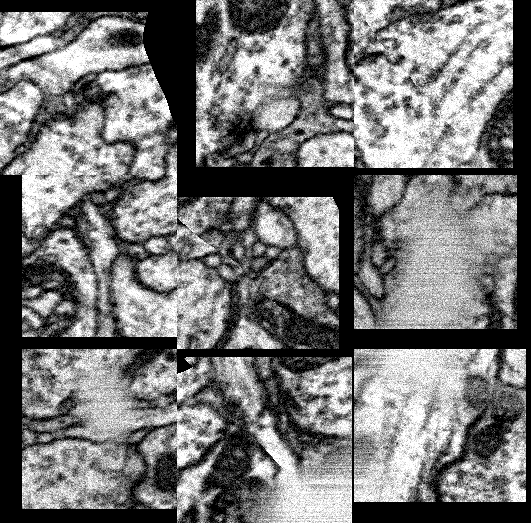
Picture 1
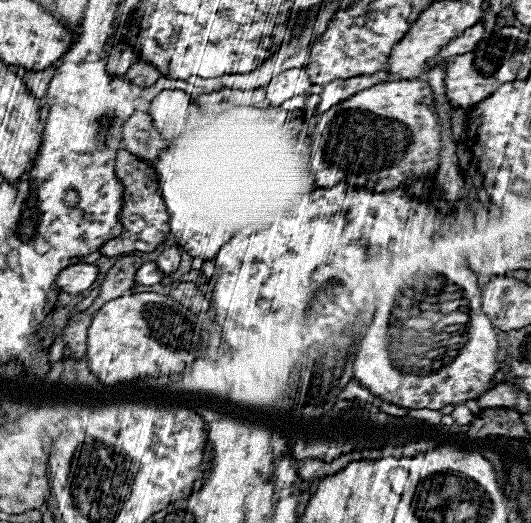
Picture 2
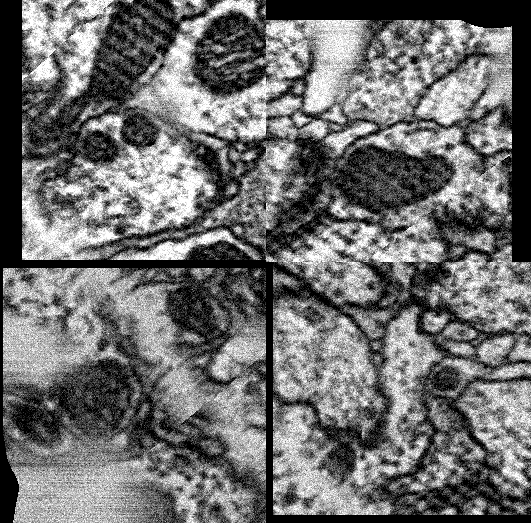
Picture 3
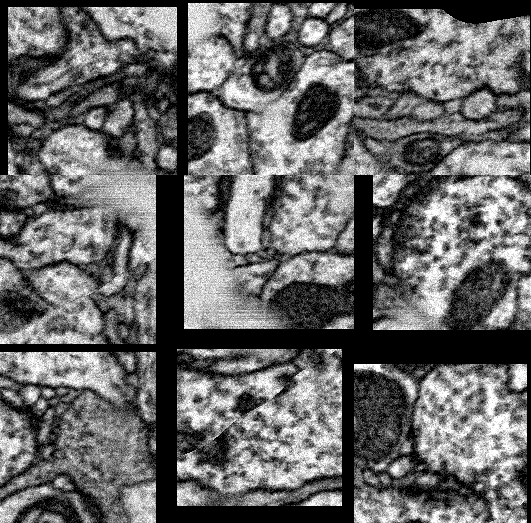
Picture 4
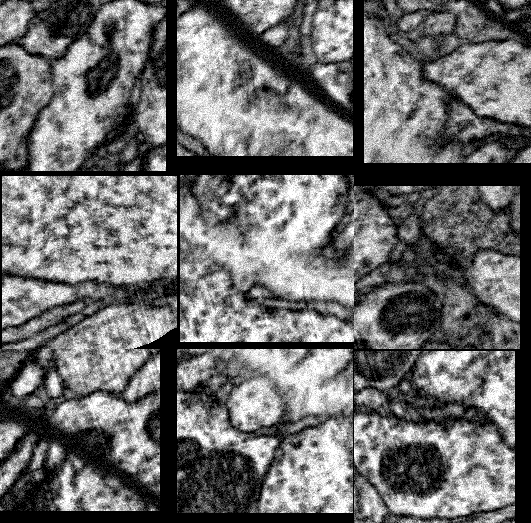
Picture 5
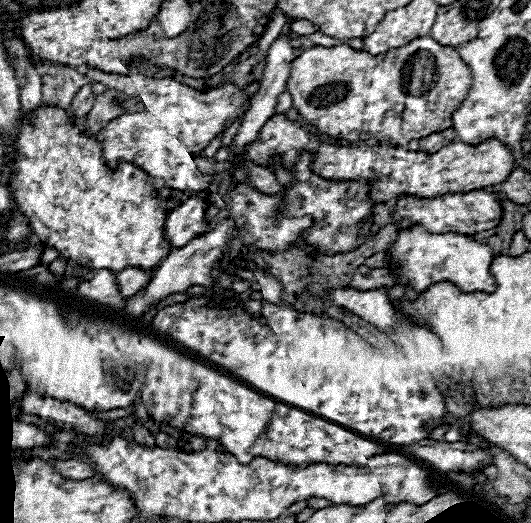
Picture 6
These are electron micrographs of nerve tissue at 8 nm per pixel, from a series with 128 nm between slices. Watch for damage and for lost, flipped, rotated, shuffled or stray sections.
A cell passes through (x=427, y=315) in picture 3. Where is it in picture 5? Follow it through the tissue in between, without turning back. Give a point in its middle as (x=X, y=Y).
(x=408, y=22)

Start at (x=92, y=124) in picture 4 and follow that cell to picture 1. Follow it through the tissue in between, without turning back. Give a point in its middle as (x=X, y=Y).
(x=340, y=111)

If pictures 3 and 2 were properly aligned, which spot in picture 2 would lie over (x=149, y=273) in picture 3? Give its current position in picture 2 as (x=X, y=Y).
(x=109, y=286)

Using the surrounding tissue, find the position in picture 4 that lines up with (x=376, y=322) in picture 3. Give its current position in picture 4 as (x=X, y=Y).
(x=356, y=104)

